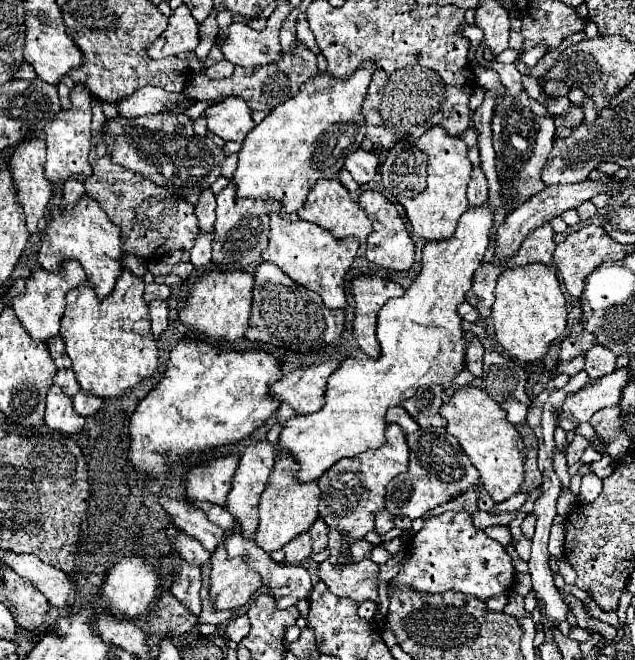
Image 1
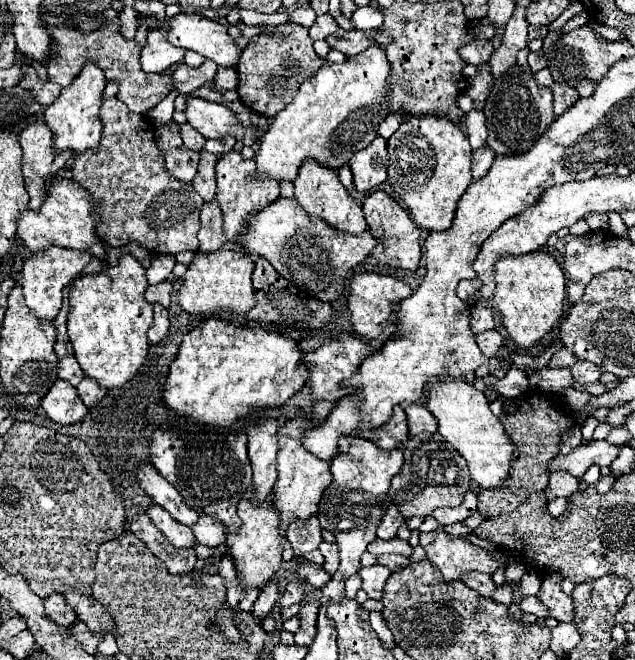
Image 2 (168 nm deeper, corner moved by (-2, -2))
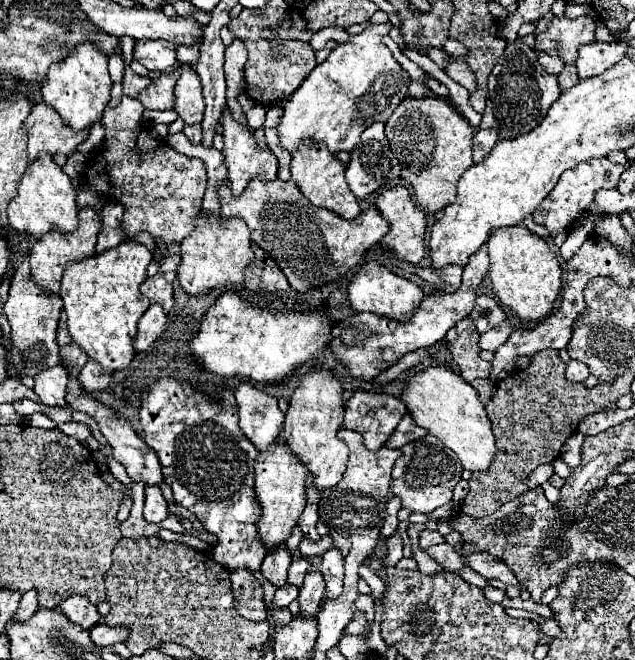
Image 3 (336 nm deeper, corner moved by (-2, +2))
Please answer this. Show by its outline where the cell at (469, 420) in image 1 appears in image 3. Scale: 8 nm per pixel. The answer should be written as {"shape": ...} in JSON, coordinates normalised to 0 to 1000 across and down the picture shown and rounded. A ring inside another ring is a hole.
{"shape":[[[685,552],[647,570],[644,585],[635,594],[635,609],[641,612],[644,627],[654,633],[654,642],[672,648],[679,658],[698,667],[698,673],[723,691],[732,712],[757,715],[773,706],[783,685],[773,636],[767,633],[751,591],[710,558]]]}

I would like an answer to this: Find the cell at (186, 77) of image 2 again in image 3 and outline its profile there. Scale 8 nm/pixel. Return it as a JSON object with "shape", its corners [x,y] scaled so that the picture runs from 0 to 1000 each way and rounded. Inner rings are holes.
{"shape":[[[279,97],[269,109],[260,109],[254,115],[247,115],[235,133],[228,133],[222,142],[219,142],[219,152],[228,164],[235,167],[266,167],[272,164],[272,136],[276,136],[276,127],[279,127],[279,112],[282,112],[282,103],[285,97]]]}

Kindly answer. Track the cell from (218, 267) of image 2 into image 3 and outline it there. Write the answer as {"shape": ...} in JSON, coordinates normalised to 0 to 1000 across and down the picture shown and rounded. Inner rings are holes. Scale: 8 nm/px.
{"shape":[[[313,327],[307,352],[285,367],[285,400],[279,409],[279,421],[285,439],[298,448],[326,445],[339,436],[367,433],[370,439],[386,436],[386,409],[402,397],[395,379],[392,345],[376,330],[364,330],[354,336],[342,336],[326,327]]]}

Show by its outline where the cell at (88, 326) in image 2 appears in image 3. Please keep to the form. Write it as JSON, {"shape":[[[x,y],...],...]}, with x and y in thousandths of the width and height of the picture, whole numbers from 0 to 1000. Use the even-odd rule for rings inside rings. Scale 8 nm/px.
{"shape":[[[197,364],[187,373],[150,385],[124,400],[109,400],[96,427],[96,455],[106,473],[106,497],[112,512],[128,524],[128,530],[159,552],[165,567],[178,567],[206,552],[213,539],[213,506],[216,491],[235,455],[219,442],[219,433],[231,421],[231,403],[241,385],[235,376],[213,364]]]}

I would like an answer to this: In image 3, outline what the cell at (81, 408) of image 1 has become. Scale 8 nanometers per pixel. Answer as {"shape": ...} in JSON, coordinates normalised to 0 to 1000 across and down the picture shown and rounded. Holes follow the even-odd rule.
{"shape":[[[140,545],[134,552],[134,558],[128,561],[128,567],[124,567],[124,582],[137,594],[162,591],[172,579],[175,579],[175,570],[172,567],[162,567],[159,558],[156,558],[156,552],[150,552],[146,545]]]}

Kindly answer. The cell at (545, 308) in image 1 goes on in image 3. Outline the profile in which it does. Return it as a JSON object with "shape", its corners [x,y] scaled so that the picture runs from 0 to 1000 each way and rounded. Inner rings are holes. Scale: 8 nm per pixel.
{"shape":[[[827,339],[783,345],[767,364],[770,376],[770,421],[780,448],[802,464],[824,488],[846,488],[868,476],[871,461],[883,442],[887,415],[874,382],[855,361],[833,352]]]}

